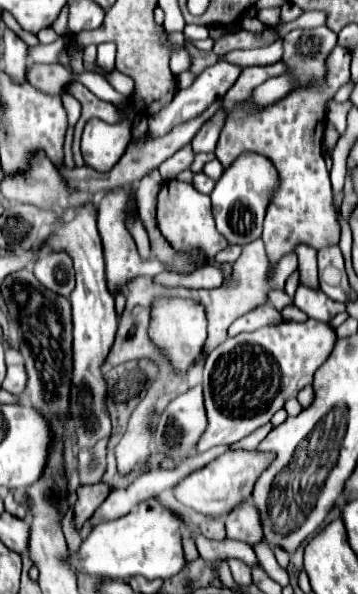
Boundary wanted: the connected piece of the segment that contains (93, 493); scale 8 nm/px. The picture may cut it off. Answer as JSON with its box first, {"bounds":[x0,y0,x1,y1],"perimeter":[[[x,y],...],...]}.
{"bounds":[73,482,111,532],"perimeter":[[[102,482],[77,488],[77,498],[73,505],[73,510],[75,516],[74,524],[78,532],[80,532],[83,524],[91,517],[111,491],[111,485]]]}

